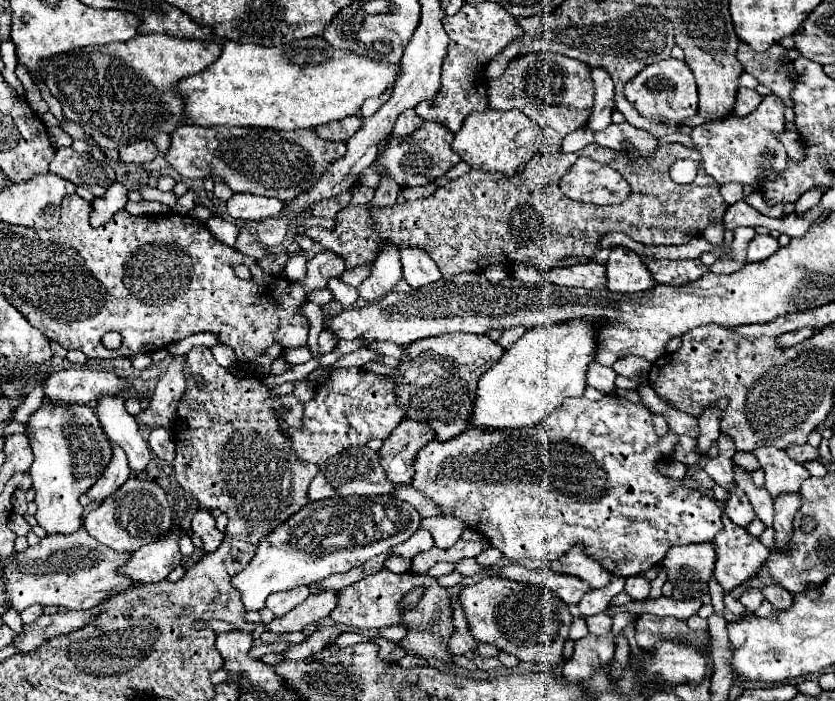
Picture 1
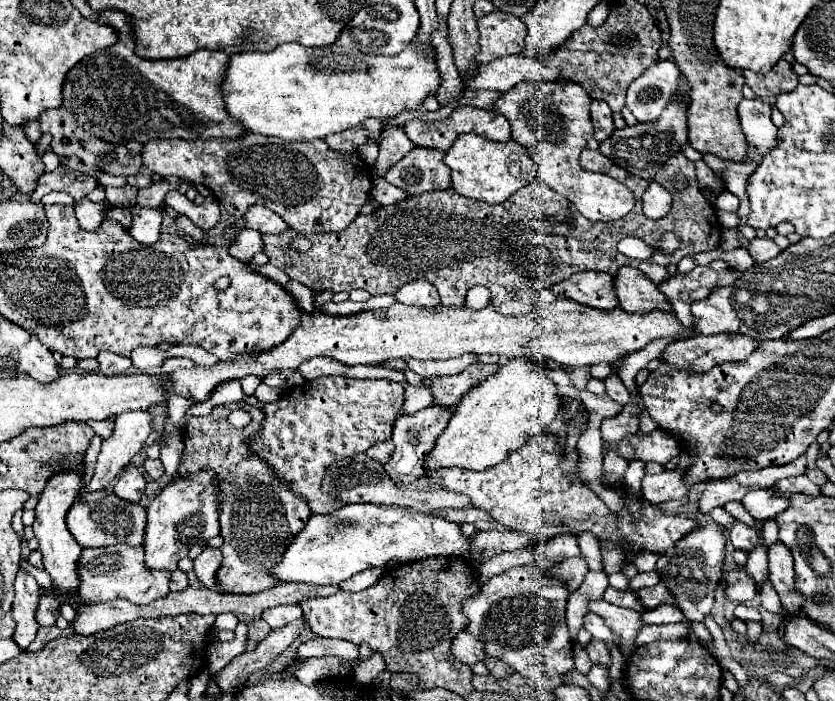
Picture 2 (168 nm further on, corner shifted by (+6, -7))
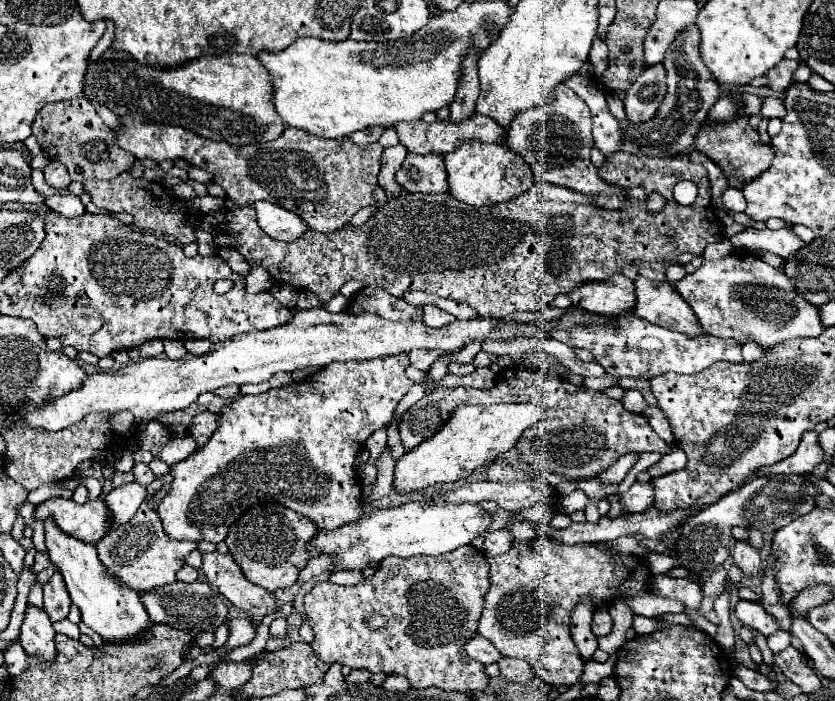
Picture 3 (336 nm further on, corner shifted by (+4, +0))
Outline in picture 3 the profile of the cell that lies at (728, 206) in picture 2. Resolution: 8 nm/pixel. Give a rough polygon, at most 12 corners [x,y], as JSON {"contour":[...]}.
{"contour":[[728,187],[722,203],[730,211],[746,209],[742,189]]}

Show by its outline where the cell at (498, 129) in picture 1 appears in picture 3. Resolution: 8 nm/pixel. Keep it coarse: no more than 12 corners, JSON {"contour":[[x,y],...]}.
{"contour":[[464,141],[444,155],[450,193],[510,201],[534,171],[504,143]]}

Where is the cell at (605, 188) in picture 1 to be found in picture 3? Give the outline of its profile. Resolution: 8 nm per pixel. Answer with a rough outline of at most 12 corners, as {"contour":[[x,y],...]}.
{"contour":[[564,83],[520,111],[506,145],[536,179],[618,211],[628,189],[590,161],[588,105]]}

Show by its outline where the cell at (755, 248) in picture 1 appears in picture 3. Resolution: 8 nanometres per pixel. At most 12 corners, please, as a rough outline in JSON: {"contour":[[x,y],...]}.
{"contour":[[790,227],[728,237],[736,249],[792,257],[804,243]]}

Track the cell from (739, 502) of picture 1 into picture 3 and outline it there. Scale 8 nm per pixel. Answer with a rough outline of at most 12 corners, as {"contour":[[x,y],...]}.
{"contour":[[734,543],[732,559],[746,575],[762,573],[760,553]]}

